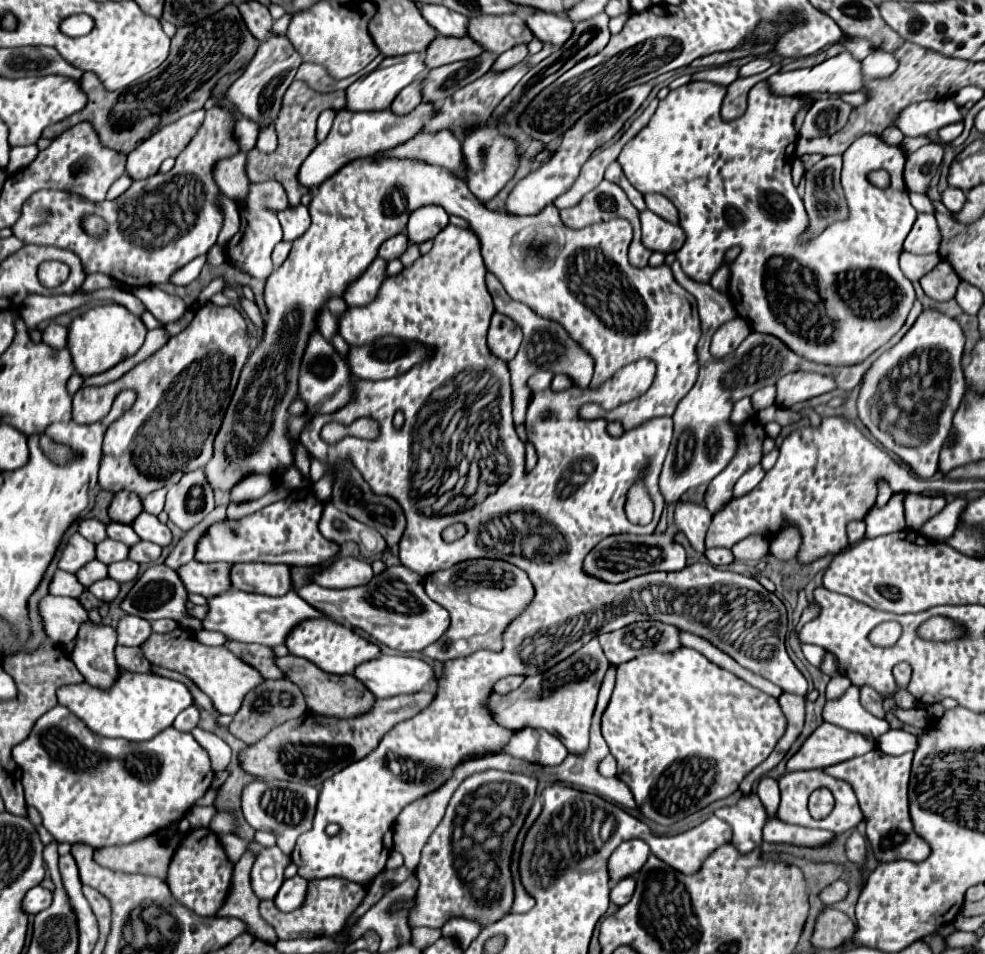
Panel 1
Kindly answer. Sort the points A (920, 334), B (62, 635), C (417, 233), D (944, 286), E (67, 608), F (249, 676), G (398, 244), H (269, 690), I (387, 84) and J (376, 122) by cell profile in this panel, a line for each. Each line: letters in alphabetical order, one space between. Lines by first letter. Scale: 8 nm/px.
A
B E
C
D
F
G
H
I
J

